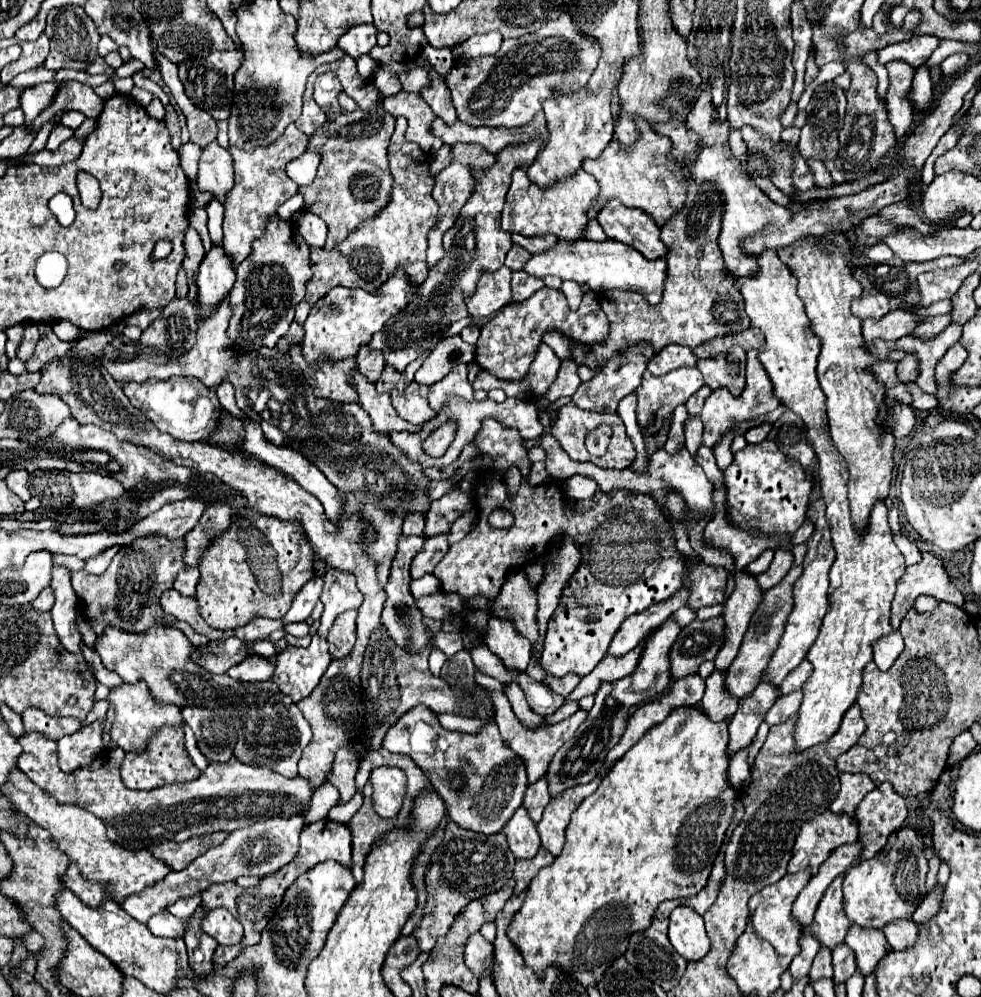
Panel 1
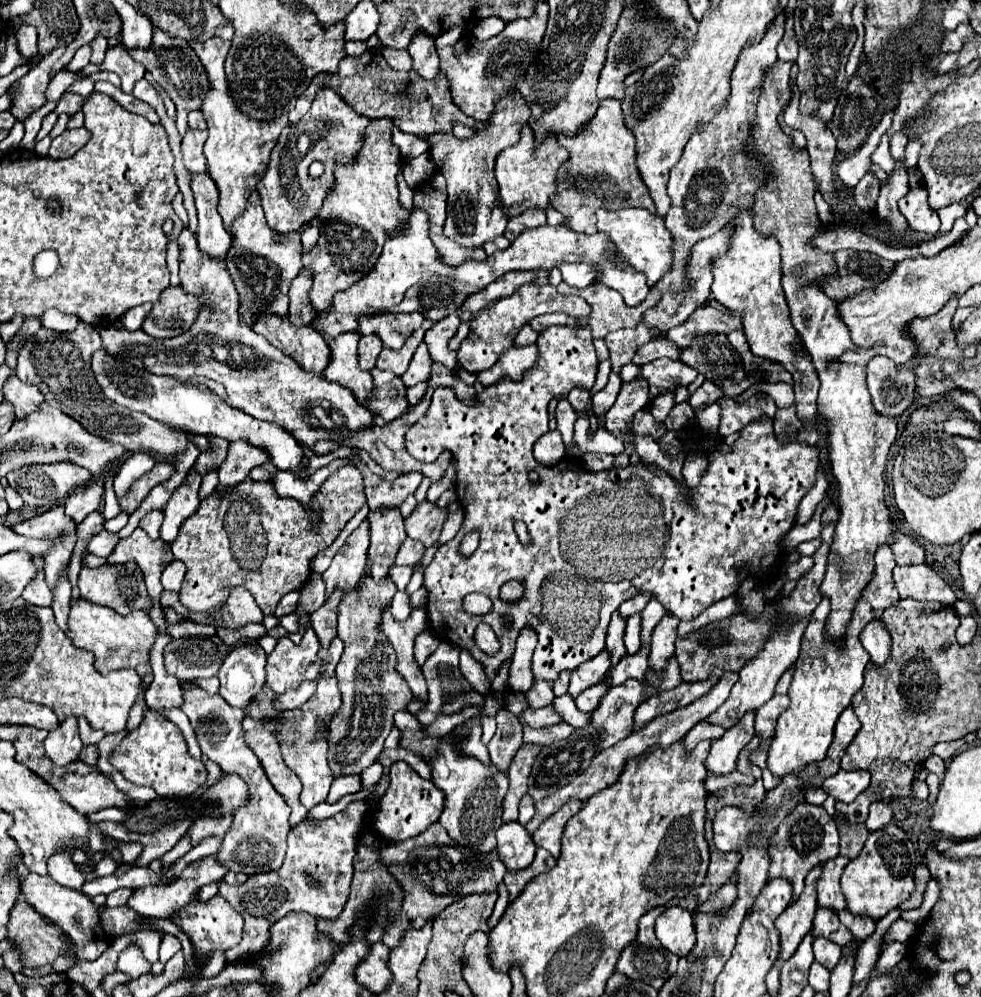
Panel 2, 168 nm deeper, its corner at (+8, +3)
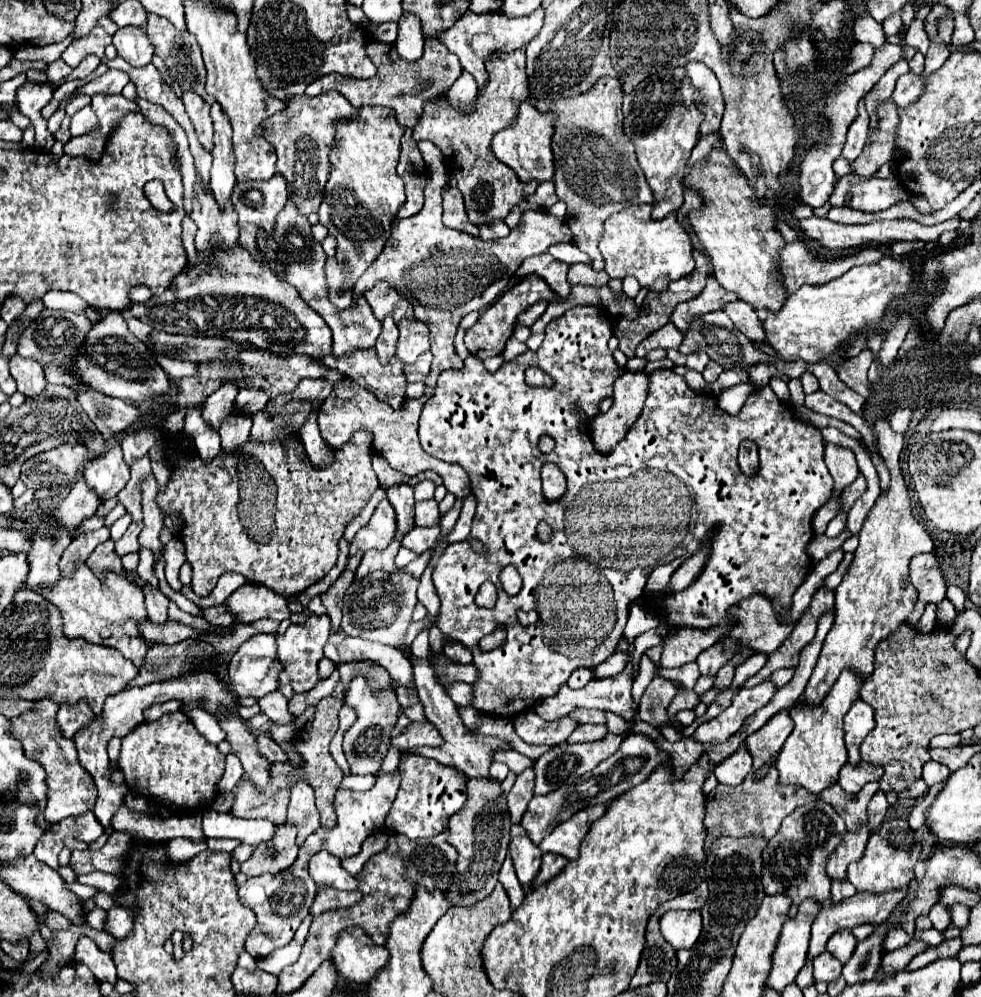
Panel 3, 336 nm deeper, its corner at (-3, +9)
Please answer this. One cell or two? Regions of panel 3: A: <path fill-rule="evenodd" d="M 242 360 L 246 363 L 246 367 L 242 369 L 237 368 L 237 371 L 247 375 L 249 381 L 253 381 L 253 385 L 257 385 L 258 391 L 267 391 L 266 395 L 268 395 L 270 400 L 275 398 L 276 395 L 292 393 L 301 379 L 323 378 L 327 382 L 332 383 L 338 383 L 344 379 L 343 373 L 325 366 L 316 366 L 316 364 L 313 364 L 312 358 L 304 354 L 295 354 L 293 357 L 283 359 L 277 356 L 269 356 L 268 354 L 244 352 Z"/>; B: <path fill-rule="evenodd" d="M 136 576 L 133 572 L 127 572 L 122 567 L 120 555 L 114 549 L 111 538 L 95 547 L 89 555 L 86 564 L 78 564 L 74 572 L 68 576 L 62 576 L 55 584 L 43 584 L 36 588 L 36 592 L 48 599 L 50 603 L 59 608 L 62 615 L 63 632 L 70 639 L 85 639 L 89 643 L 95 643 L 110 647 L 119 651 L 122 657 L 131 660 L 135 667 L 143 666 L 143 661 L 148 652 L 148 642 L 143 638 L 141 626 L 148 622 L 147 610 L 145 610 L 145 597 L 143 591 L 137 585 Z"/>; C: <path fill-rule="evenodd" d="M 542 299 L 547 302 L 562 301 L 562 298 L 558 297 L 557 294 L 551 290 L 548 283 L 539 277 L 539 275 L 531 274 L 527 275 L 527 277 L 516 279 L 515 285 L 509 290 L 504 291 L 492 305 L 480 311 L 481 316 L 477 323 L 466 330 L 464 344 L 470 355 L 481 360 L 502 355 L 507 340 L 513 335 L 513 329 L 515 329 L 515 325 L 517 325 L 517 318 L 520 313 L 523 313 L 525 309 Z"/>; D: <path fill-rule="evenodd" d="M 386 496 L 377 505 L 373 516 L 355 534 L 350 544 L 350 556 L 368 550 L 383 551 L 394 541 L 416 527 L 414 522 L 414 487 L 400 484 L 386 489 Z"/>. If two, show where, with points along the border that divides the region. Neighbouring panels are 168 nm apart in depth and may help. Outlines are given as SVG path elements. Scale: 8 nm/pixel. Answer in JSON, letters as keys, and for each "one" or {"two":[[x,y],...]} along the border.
{"A":"one","B":{"two":[[86,563],[86,566],[100,579],[108,571],[112,571],[122,575],[139,588]]},"C":"one","D":{"two":[[386,498],[394,511],[395,534],[397,536]]}}

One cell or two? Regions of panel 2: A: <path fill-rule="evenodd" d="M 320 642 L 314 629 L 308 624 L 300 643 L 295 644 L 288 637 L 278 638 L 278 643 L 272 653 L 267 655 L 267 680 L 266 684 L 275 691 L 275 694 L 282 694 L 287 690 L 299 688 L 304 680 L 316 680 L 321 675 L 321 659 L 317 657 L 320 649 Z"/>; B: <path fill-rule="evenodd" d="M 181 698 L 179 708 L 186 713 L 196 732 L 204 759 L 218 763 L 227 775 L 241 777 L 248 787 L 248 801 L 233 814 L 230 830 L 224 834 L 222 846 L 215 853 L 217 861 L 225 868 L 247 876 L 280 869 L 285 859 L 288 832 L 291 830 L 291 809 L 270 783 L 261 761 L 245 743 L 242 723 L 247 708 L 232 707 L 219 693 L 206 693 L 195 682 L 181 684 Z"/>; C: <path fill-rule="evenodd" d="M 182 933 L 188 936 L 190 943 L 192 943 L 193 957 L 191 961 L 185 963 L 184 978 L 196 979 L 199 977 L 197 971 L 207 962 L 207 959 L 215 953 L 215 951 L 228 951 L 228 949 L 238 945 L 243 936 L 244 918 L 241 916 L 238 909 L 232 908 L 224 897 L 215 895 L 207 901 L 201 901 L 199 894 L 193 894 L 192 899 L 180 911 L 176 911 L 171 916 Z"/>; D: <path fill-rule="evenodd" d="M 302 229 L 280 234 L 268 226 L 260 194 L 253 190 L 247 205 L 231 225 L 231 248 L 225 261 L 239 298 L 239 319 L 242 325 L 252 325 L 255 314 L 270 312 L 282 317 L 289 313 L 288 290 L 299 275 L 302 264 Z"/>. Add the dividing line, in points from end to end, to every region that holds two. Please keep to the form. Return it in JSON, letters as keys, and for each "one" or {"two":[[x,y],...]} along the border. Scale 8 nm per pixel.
{"A":"one","B":"one","C":"one","D":"one"}

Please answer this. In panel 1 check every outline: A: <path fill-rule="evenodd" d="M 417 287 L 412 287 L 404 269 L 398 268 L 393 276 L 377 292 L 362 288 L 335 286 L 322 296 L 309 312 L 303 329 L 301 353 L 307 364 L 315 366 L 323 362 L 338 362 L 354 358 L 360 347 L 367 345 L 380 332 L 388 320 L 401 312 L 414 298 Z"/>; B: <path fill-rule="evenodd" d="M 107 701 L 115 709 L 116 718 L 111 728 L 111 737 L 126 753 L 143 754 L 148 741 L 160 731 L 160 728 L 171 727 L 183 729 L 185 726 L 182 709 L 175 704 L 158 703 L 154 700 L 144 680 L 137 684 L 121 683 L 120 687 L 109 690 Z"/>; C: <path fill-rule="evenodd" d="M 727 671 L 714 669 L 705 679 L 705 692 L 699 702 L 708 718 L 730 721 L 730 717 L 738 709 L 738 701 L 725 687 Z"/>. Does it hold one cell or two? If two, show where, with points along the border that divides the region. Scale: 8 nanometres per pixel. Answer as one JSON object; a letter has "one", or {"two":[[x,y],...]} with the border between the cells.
{"A":"one","B":"one","C":"one"}

